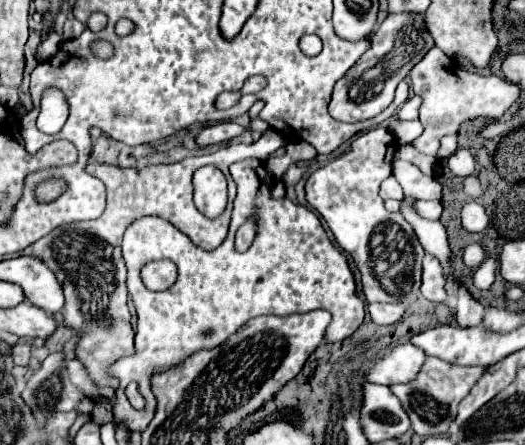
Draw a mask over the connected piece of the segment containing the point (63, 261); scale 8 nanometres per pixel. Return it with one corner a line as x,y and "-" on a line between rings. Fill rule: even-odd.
269,128
257,142
253,144
233,144
229,148
221,148
213,154
205,156
191,156
177,164
169,166
147,166
143,170
135,168
119,168
111,164
87,164
87,172
95,178
99,178
107,186
107,208
97,218
97,224
67,224
57,234
47,234
41,240
37,240
33,246
23,250
23,256
35,256
41,258
43,264
47,264
49,270
57,276
57,280
63,286
65,294
65,306
61,310
63,314
63,326
79,332
79,342
75,346
77,360
87,368
91,380
101,386
119,388
115,378
105,378
105,366
109,362
115,362
121,356
133,356
135,354
135,332
131,326
131,312
127,308
127,288
125,288
125,260
121,258
121,238
129,222
141,216
161,216
175,224
181,232
185,232
199,248
213,250
217,248
229,228
229,216
233,208
233,200
237,194
237,184
233,182
229,174
229,166
237,160
245,158
257,158
267,160
275,150
285,146
283,136
-
213,164
217,166
227,182
229,182
229,206
225,214
221,214
219,220
207,220
193,204
191,196
191,176
197,168

